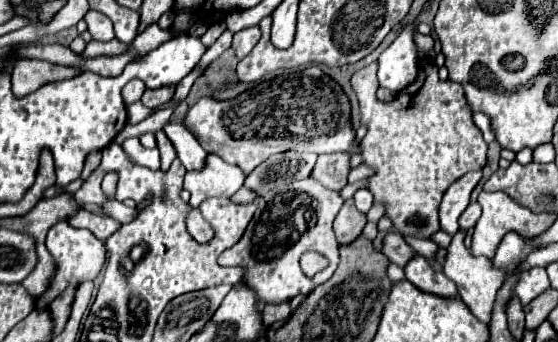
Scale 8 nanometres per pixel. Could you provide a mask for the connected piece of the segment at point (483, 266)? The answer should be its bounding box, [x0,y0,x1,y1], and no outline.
[443,229,503,325]

